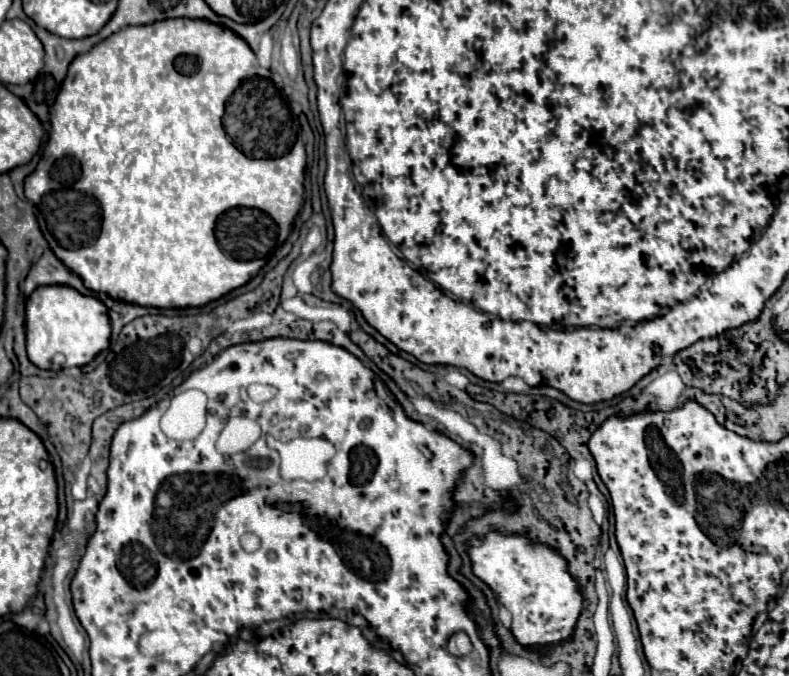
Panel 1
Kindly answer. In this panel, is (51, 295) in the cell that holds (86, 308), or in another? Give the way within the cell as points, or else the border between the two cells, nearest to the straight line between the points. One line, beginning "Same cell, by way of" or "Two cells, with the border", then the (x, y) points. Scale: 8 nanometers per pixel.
Same cell, by way of (69, 299)

